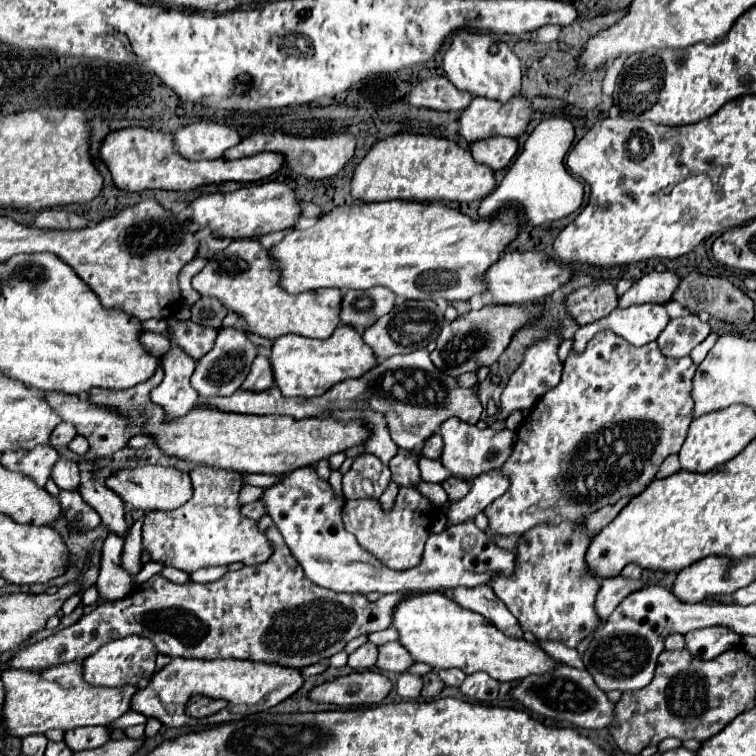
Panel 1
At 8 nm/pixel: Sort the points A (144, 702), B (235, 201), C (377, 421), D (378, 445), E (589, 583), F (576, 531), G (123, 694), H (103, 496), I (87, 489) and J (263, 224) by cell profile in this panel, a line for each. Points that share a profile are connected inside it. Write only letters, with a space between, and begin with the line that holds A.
A
B J
C D
E F
G
H I

